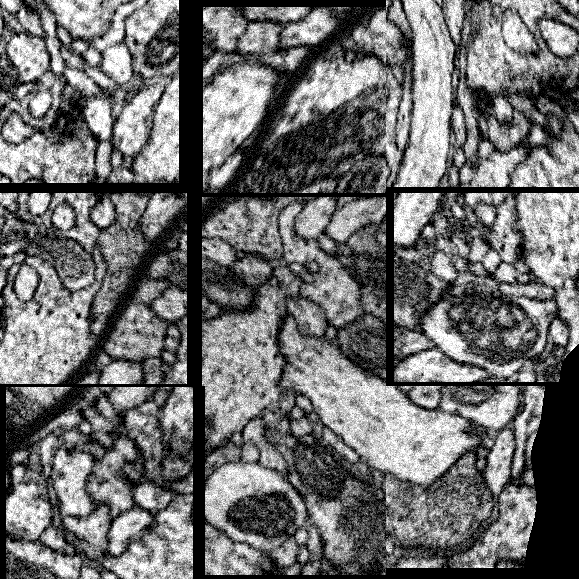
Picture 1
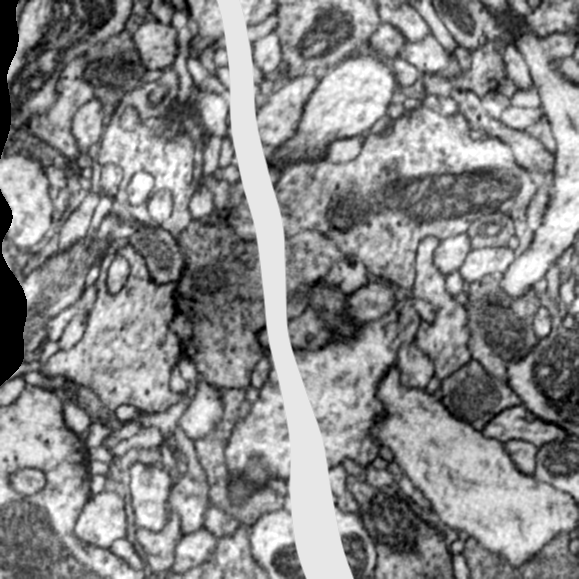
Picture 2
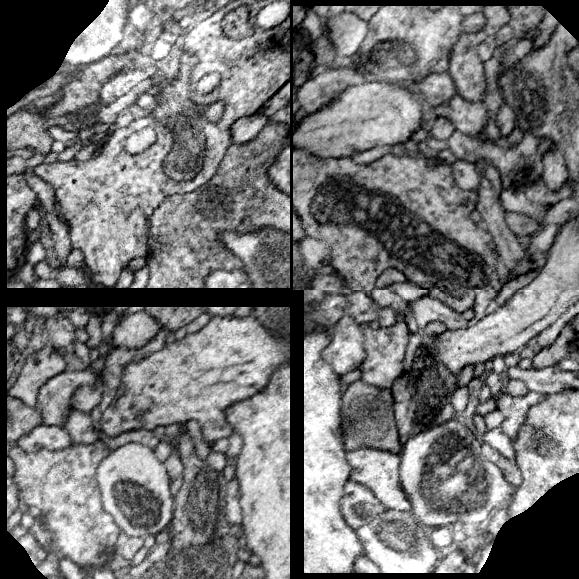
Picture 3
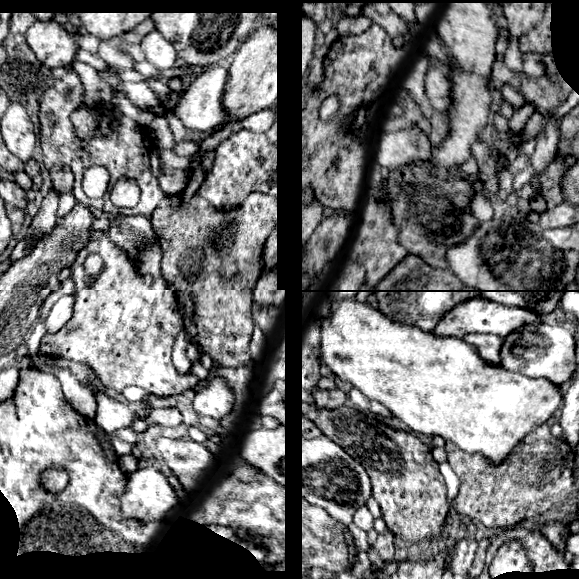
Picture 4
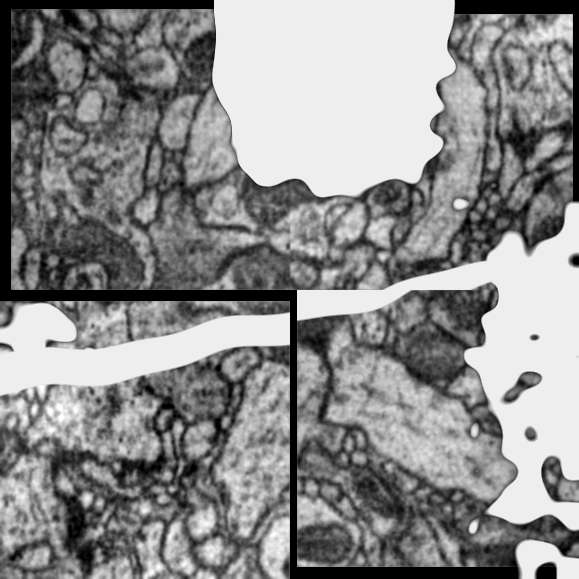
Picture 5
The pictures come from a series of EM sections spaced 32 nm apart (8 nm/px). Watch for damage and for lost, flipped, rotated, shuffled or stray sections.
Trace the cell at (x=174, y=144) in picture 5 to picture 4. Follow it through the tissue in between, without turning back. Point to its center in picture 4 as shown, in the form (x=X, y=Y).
(x=201, y=111)

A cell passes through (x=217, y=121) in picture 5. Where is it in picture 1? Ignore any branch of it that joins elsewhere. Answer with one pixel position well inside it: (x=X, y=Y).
(x=220, y=118)

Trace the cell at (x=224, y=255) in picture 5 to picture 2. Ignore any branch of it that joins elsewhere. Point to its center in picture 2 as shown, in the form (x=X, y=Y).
(x=230, y=286)

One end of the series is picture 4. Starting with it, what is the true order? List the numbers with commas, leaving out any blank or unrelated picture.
4, 2, 1, 3, 5

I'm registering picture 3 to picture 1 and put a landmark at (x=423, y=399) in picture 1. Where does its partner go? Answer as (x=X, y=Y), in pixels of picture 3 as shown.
(x=354, y=510)

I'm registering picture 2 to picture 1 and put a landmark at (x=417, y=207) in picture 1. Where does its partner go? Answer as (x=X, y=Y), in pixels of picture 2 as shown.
(x=532, y=269)

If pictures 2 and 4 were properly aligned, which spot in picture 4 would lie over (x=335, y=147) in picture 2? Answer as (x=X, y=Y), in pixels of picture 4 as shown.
(x=255, y=122)

